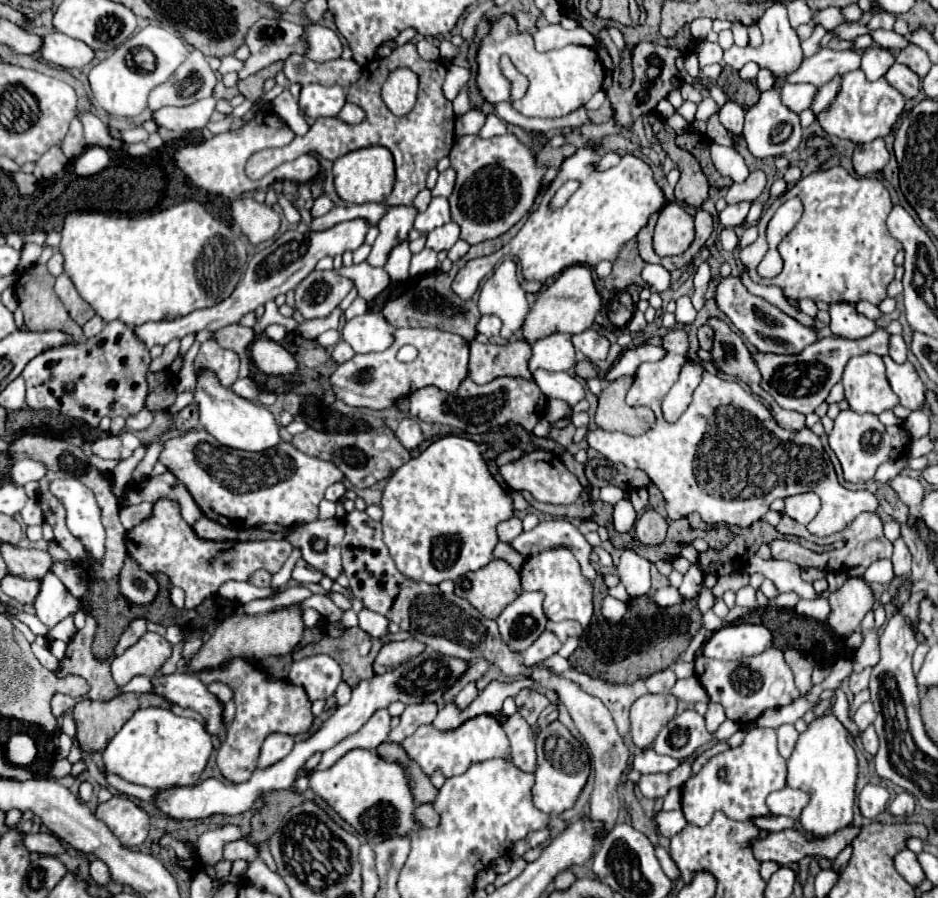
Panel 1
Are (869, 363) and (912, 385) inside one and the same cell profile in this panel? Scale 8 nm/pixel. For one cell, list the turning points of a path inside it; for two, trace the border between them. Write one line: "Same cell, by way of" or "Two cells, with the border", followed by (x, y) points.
Two cells, with the border (882, 356), (883, 363), (886, 367), (887, 379), (889, 380), (889, 383), (891, 384), (893, 391), (897, 394), (898, 400), (900, 400), (900, 404)

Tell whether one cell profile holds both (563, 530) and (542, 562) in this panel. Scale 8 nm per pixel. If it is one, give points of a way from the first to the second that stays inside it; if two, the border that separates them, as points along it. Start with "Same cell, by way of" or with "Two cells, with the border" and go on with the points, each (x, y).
Two cells, with the border (526, 558), (549, 549), (566, 547), (573, 552), (575, 559), (581, 564), (585, 577), (594, 582)

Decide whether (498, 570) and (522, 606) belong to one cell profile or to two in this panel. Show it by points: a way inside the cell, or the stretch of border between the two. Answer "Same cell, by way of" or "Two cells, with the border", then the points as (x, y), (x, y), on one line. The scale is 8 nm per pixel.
Two cells, with the border (495, 620), (503, 612), (503, 609), (513, 603), (522, 592)

